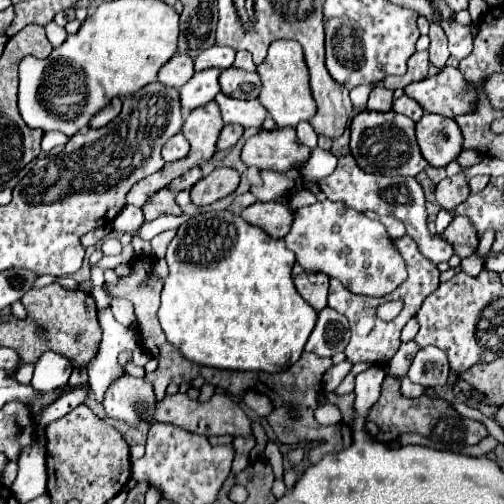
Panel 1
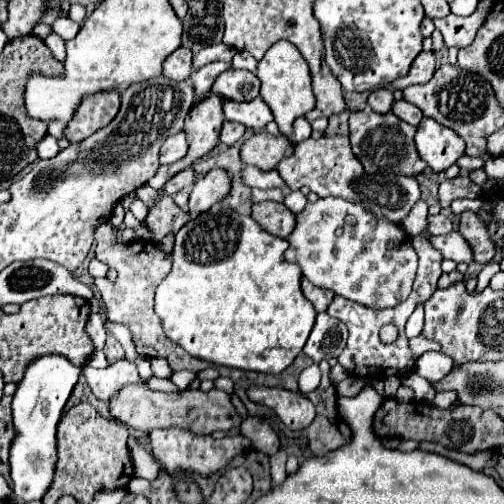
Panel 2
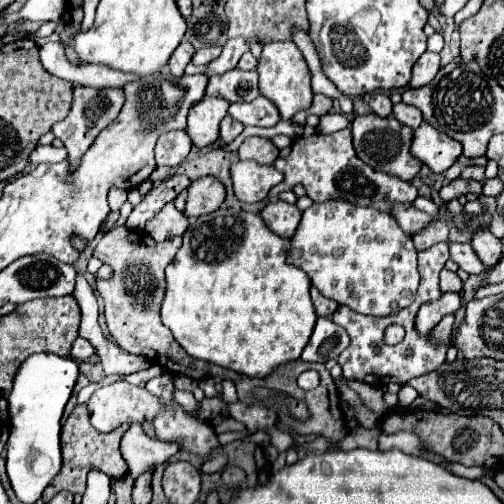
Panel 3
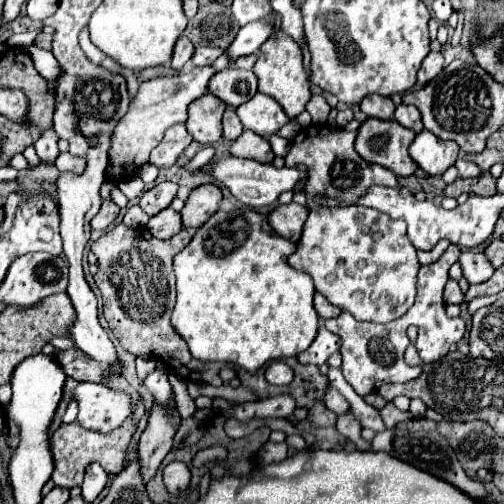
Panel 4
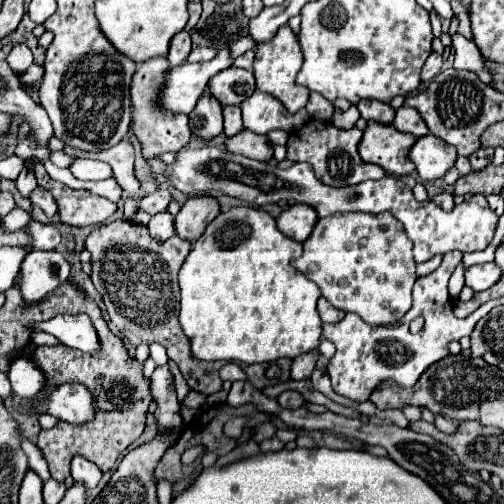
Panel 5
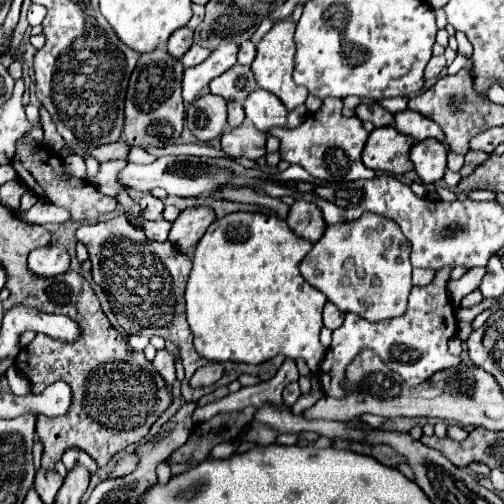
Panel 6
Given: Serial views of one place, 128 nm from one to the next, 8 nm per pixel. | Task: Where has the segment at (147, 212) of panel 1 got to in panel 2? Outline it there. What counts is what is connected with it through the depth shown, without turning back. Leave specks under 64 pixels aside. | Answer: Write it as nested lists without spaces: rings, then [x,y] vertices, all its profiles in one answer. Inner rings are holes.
[[[144,184],[136,194],[149,208],[145,223],[153,233],[154,242],[162,240],[170,231],[175,235],[190,220],[190,214],[182,212],[170,196],[148,184]]]

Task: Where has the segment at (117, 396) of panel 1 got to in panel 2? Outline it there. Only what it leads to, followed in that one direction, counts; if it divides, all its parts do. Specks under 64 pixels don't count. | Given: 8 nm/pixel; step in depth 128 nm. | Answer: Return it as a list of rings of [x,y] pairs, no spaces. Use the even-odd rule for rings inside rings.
[[[126,358],[116,360],[108,368],[96,369],[85,365],[82,367],[82,374],[86,376],[96,398],[100,398],[102,402],[108,402],[110,396],[116,394],[124,384],[140,382],[136,364]],[[152,378],[152,380],[148,382],[148,388],[154,391],[179,392],[177,387],[172,384],[171,380],[160,380],[160,378]]]

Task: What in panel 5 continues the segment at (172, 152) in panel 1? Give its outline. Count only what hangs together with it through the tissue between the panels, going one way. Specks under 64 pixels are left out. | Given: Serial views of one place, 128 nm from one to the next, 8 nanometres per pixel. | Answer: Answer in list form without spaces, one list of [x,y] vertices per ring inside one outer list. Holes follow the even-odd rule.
[[[152,58],[146,60],[136,68],[136,74],[132,78],[130,94],[132,94],[132,130],[138,138],[142,156],[146,160],[162,154],[162,152],[178,152],[184,148],[190,140],[190,128],[188,128],[188,116],[168,116],[168,112],[160,112],[156,108],[156,96],[160,96],[160,88],[164,88],[164,76],[168,74],[170,66],[166,58]]]

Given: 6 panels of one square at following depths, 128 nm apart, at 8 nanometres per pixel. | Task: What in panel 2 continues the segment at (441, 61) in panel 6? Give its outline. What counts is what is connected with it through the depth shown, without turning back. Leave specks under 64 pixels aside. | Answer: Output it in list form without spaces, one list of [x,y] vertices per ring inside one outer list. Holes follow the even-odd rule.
[[[420,52],[420,54],[416,56],[416,60],[412,62],[412,68],[410,68],[408,76],[398,78],[396,82],[392,82],[392,86],[404,90],[404,88],[408,88],[408,86],[412,86],[412,84],[424,84],[424,82],[428,82],[428,80],[432,78],[434,70],[436,70],[434,52]]]

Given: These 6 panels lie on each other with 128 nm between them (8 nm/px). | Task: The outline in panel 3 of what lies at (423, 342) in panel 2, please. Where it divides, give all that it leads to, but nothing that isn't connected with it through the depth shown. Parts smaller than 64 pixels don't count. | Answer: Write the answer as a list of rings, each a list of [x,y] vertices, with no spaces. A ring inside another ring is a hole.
[[[448,314],[448,316],[444,316],[444,320],[432,330],[432,336],[436,336],[436,338],[442,338],[442,340],[446,340],[446,342],[450,342],[450,330],[454,328],[454,316],[452,314]]]

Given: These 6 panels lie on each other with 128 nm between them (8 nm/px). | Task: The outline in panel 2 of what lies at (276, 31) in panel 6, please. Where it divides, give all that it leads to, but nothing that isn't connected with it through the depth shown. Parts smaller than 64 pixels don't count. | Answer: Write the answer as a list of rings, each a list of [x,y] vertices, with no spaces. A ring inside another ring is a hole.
[[[280,40],[274,46],[270,46],[268,52],[264,54],[264,58],[258,62],[256,76],[262,82],[260,96],[270,106],[280,132],[292,140],[294,120],[298,116],[304,116],[306,112],[310,112],[314,108],[312,76],[310,76],[308,62],[302,58],[302,54],[298,52],[298,48],[294,44],[288,44],[286,40]]]

